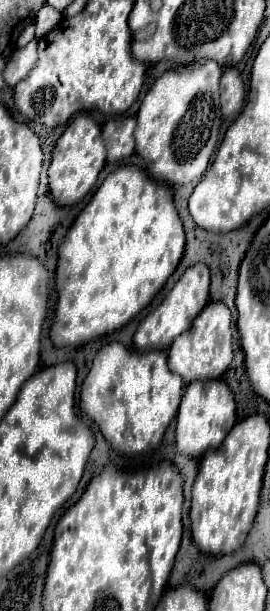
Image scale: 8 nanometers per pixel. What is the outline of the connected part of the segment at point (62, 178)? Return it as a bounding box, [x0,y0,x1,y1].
[48,116,106,206]

